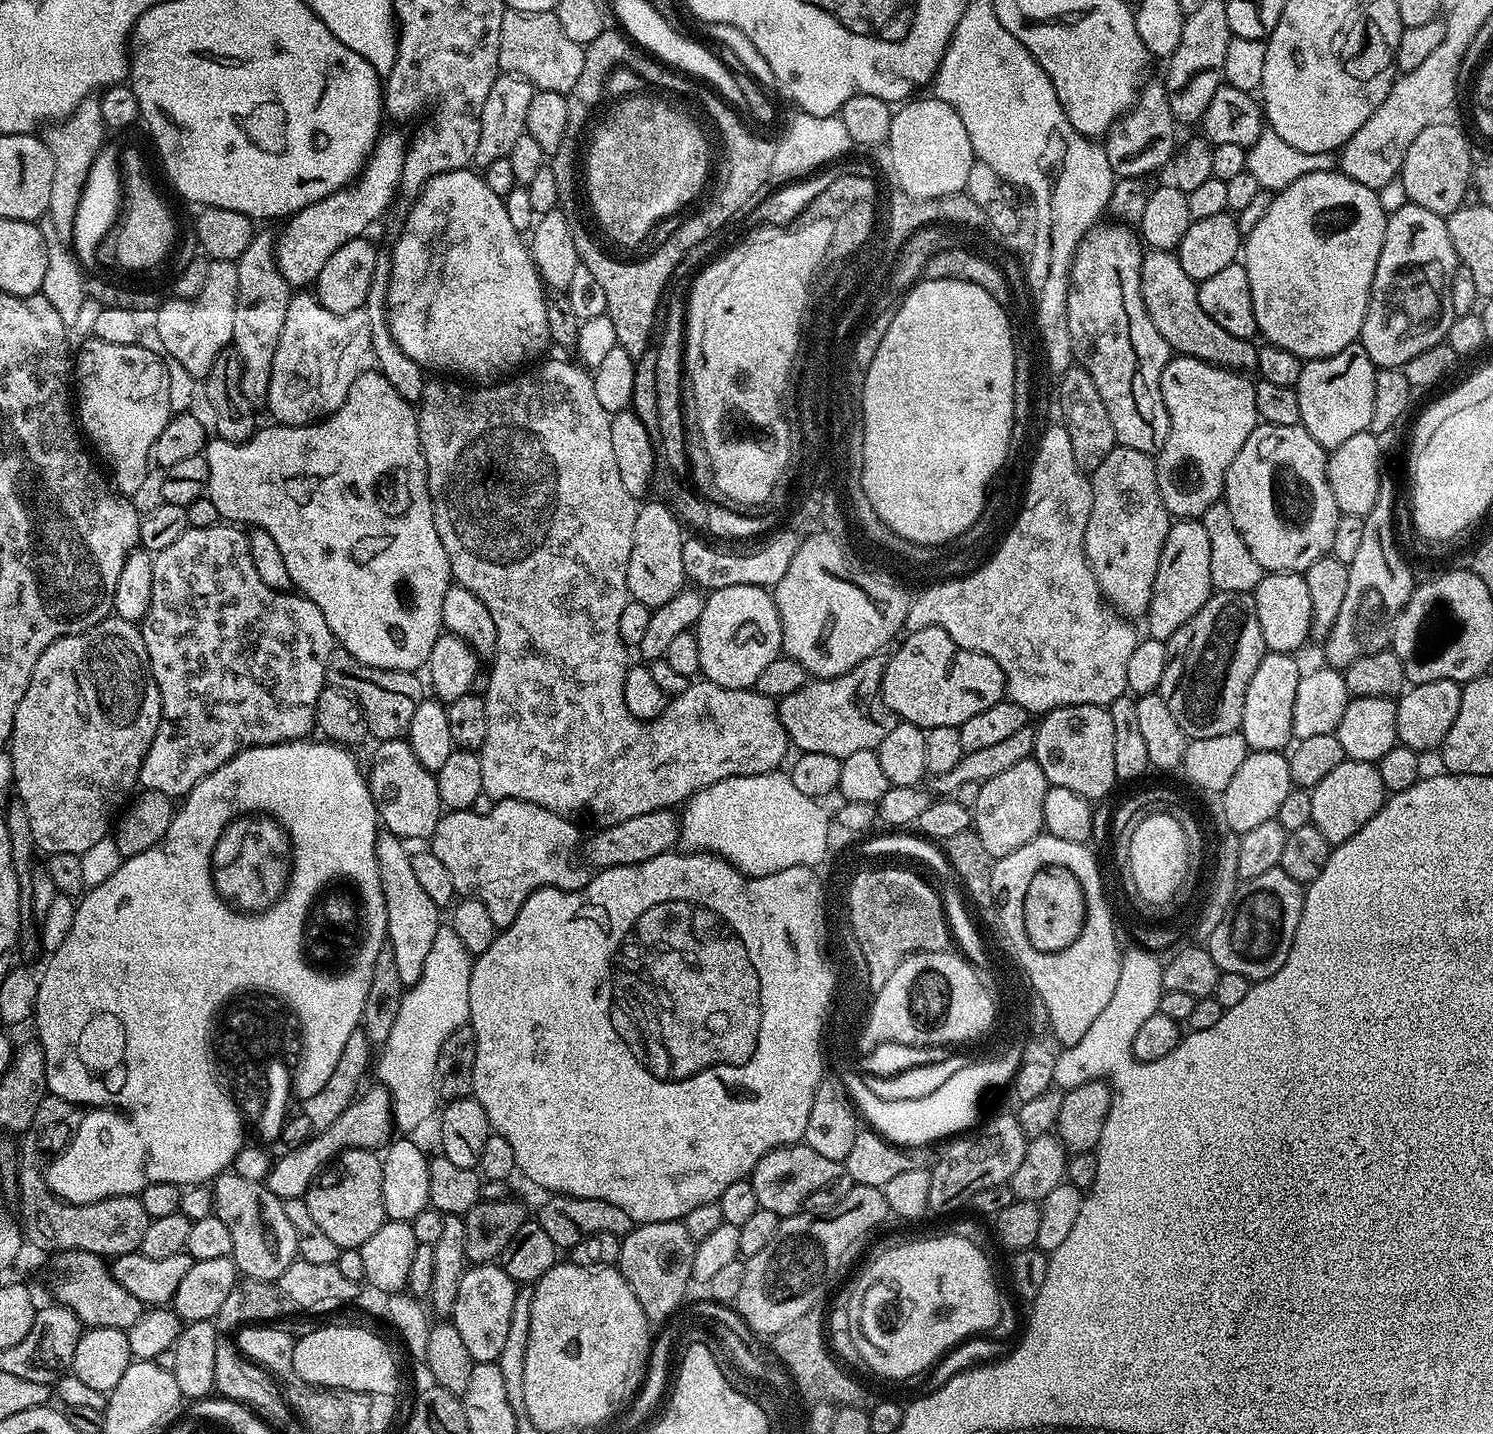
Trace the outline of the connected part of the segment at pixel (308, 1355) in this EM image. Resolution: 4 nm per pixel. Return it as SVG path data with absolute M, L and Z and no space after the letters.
M338 1325L319 1328L314 1334L296 1340L293 1370L301 1379L318 1388L396 1396L400 1376L396 1373L396 1360L382 1337L369 1329L343 1329Z

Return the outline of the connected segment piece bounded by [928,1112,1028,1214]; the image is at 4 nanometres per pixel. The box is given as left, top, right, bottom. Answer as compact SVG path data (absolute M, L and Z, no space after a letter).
M1013 1113L1000 1114L988 1122L983 1122L973 1134L962 1134L949 1139L937 1153L932 1167L928 1209L931 1213L952 1212L971 1201L974 1194L990 1186L1009 1183L1018 1170L1026 1152L1027 1137Z

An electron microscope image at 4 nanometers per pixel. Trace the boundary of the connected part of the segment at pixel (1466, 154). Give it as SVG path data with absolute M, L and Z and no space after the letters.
M1444 123L1426 126L1426 130L1410 142L1398 179L1409 204L1417 204L1422 206L1422 210L1430 210L1446 218L1464 207L1463 196L1474 180L1474 159L1467 138L1454 125Z

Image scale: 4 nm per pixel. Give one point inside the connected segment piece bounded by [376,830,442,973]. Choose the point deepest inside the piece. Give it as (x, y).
(413, 918)

